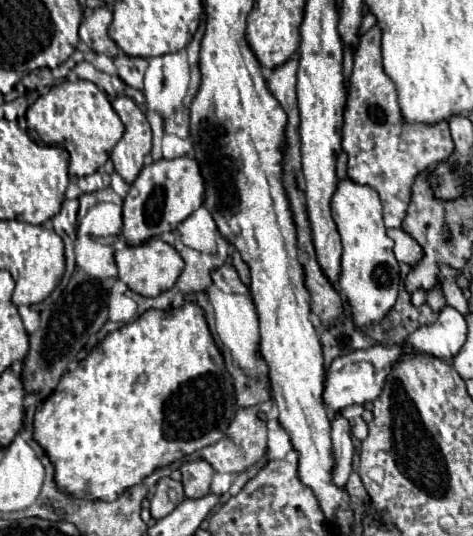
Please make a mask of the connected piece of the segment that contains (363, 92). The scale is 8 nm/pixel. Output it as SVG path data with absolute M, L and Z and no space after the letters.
M370 28L358 42L354 50L354 70L348 80L348 100L344 108L344 126L342 126L342 150L348 154L348 176L358 184L372 186L380 202L384 206L384 224L388 228L400 228L406 208L410 202L410 186L418 172L424 168L444 162L454 152L454 142L450 138L450 128L446 120L434 122L434 124L422 124L422 122L406 122L398 100L396 100L396 88L394 82L384 74L382 60L380 60L380 28Z

